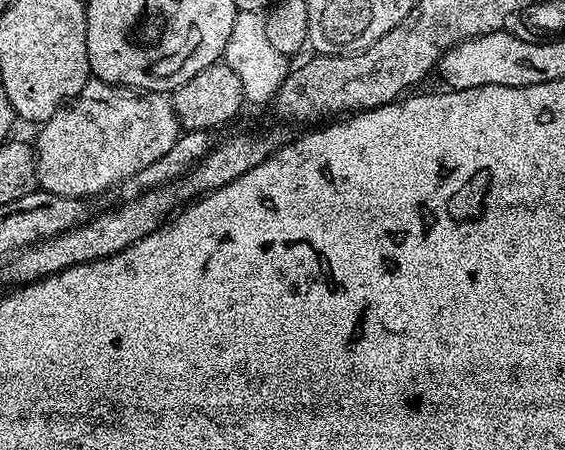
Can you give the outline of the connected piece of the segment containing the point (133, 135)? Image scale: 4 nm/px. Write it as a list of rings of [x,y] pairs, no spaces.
[[[93,78],[87,80],[84,90],[73,100],[59,108],[52,118],[37,129],[38,144],[34,148],[34,161],[38,175],[38,188],[44,192],[87,198],[97,192],[106,192],[128,179],[132,174],[152,166],[156,158],[164,158],[178,141],[180,125],[174,113],[174,101],[160,92],[144,92],[137,88],[122,88]]]

